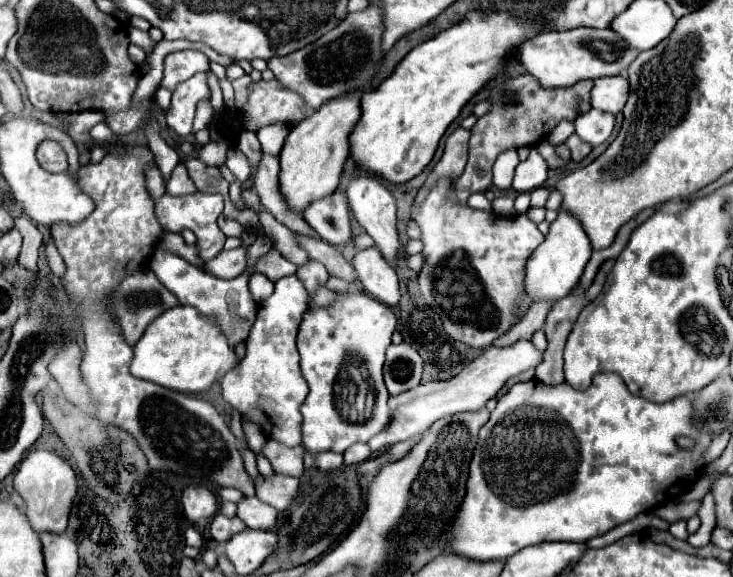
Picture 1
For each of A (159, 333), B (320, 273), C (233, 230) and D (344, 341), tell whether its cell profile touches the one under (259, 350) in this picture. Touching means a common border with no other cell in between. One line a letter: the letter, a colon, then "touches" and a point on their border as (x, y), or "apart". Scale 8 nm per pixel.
A: touches (227, 372)
B: touches (304, 289)
C: apart
D: touches (303, 378)

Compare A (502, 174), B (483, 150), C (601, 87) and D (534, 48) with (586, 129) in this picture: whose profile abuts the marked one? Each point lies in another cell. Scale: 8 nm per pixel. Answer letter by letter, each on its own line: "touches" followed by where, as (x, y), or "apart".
A: apart
B: touches (581, 114)
C: touches (602, 110)
D: apart

